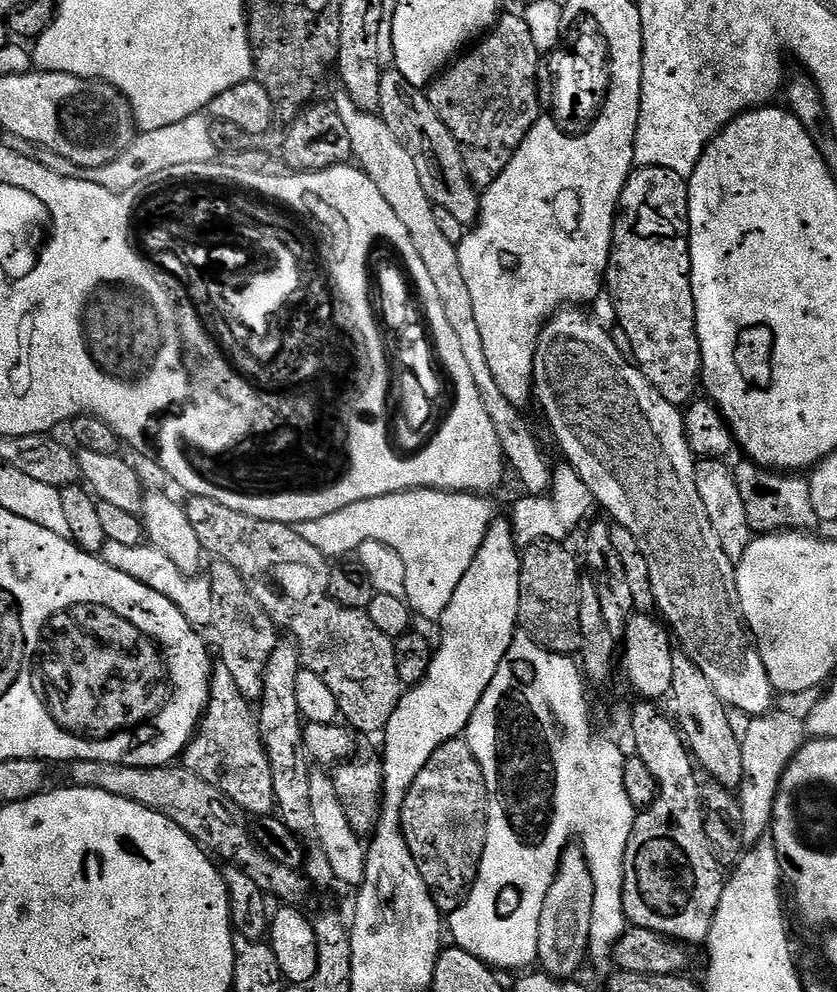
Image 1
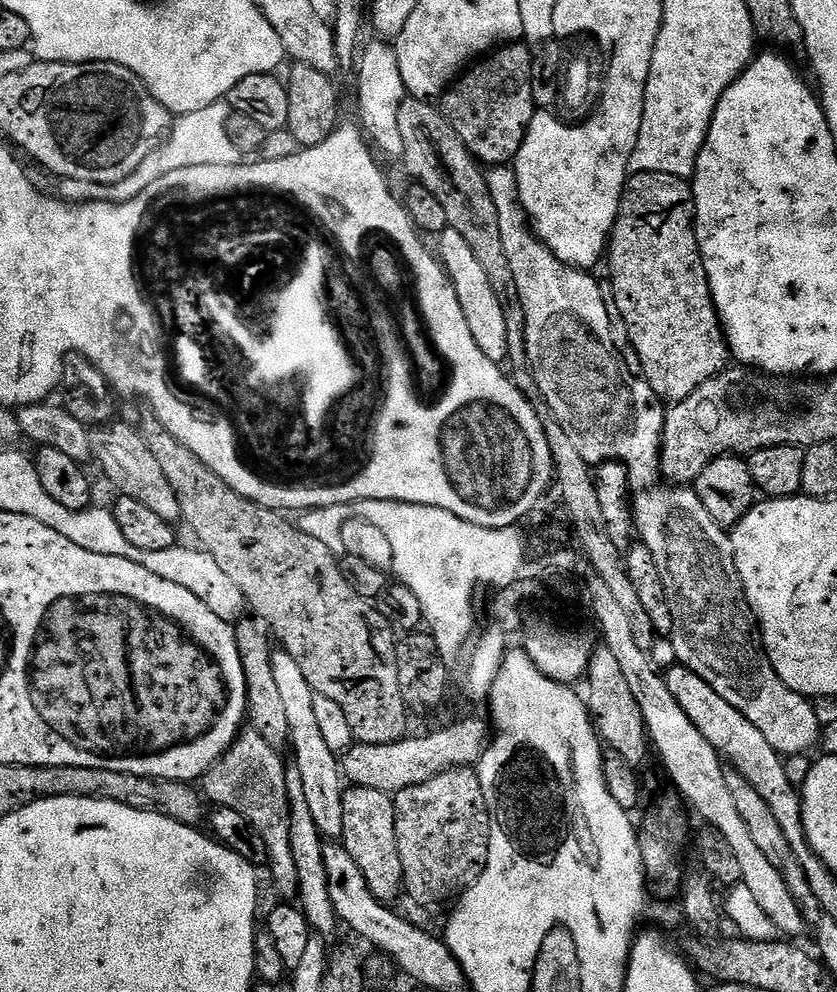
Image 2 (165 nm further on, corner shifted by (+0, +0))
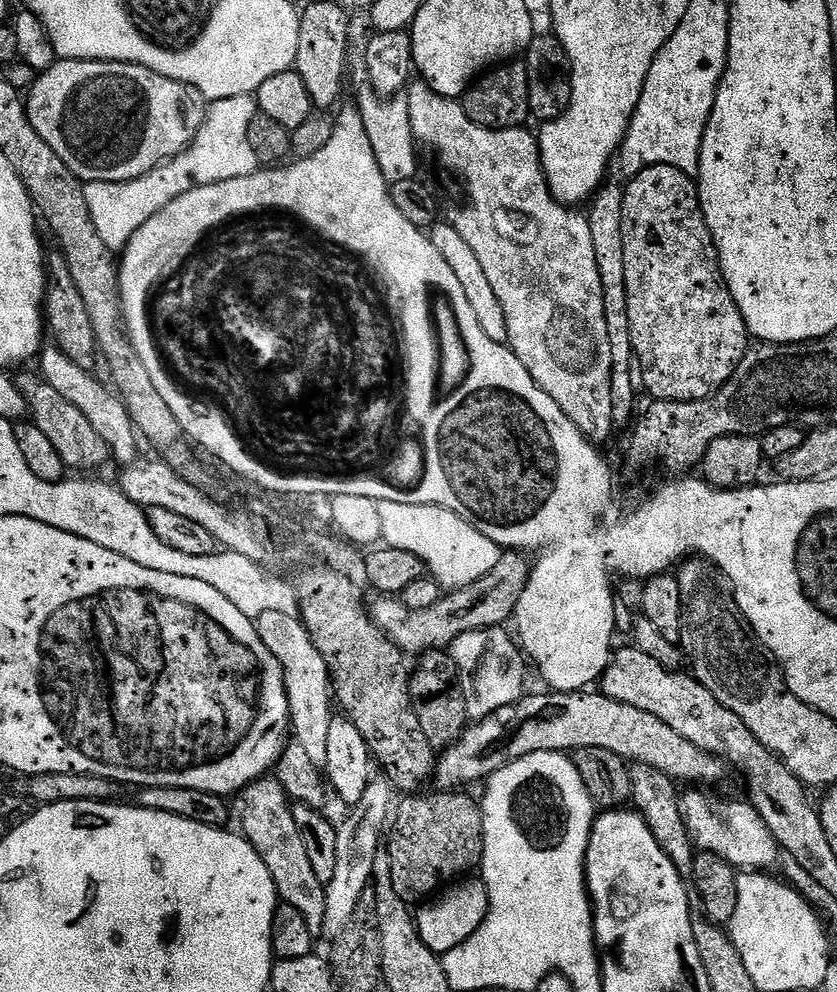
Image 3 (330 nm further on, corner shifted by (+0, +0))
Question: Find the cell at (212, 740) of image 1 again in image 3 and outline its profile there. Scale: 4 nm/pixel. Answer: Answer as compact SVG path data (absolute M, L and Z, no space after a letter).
M261 778L253 784L247 784L234 797L234 816L240 819L239 831L244 839L254 846L254 850L266 862L266 870L270 870L270 878L274 878L277 897L283 903L294 906L302 918L306 918L306 926L310 926L313 934L324 931L324 885L318 882L314 874L314 866L310 866L310 857L306 854L306 845L302 843L302 834L298 834L298 826L290 807L290 801L275 778Z

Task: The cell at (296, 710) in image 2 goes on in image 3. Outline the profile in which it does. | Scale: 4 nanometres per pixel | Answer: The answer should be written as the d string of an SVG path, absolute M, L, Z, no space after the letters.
M270 610L266 614L255 617L254 623L263 651L269 652L267 655L271 657L274 664L276 659L276 664L284 675L282 691L288 699L291 735L295 743L301 744L306 749L310 762L314 762L314 766L318 769L323 769L326 762L328 731L330 731L330 722L334 719L334 702L330 697L328 667L322 656L318 654L303 620L290 614L282 614L278 610Z

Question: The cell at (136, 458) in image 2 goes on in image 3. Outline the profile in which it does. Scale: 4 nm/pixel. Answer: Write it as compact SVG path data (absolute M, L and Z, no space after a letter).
M45 347L38 357L38 365L40 364L38 372L43 381L58 390L58 393L62 394L67 402L76 406L86 416L87 421L94 426L102 441L108 444L113 461L117 460L120 466L137 463L139 456L136 455L140 452L139 446L136 445L138 433L119 396L105 381L104 385L102 381L95 380L89 369L70 362L70 358L66 358L66 354L61 348L48 347Z

